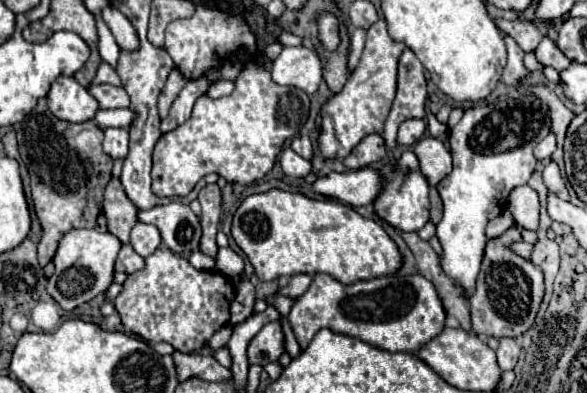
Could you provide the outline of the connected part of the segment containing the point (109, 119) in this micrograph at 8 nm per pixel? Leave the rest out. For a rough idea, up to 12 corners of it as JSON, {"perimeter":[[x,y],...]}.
{"perimeter":[[132,109],[98,111],[94,119],[102,129],[126,127],[136,115]]}

